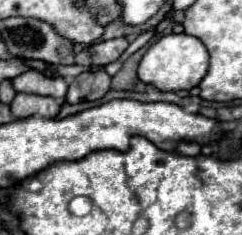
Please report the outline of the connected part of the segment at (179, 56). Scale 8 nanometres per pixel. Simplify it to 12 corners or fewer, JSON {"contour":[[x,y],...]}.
{"contour":[[168,34],[148,48],[138,78],[160,92],[198,86],[208,52]]}

